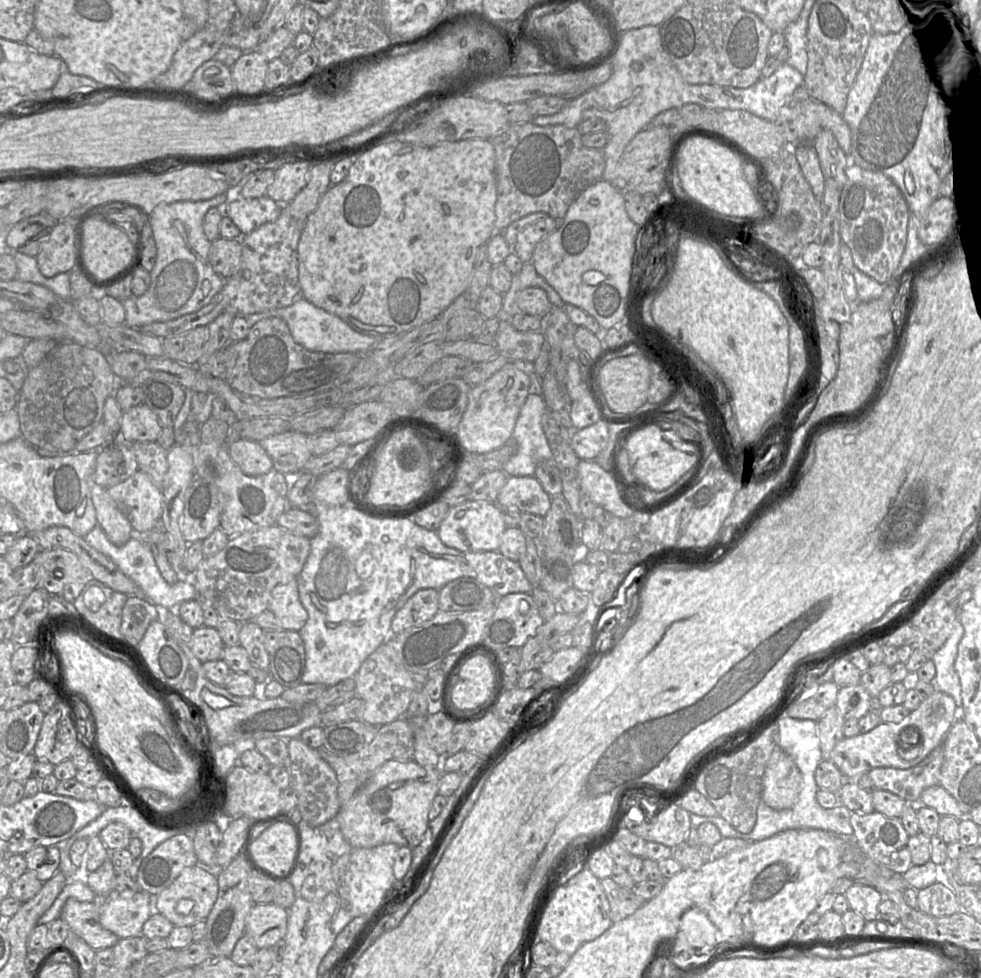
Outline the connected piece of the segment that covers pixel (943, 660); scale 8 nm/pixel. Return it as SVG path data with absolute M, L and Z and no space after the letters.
M957 619L948 639L932 654L932 661L936 667L933 679L935 688L952 696L957 706L957 719L963 719L962 689L959 676L955 670L955 659L958 645L964 634L964 628Z

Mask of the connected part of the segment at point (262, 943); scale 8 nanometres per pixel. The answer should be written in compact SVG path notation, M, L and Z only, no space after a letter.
M255 904L246 918L245 935L260 948L272 948L279 940L285 939L288 927L288 910L275 904Z

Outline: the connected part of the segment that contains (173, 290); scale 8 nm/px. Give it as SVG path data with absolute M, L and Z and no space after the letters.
M236 190L219 194L205 201L179 201L174 203L160 203L150 214L150 224L153 238L156 244L157 256L153 269L149 272L151 284L147 291L141 296L134 296L120 301L125 308L125 325L130 328L140 327L154 323L166 322L177 319L185 314L197 312L205 307L221 291L225 280L214 271L208 260L211 243L206 237L203 229L204 217L212 207L222 208L228 204Z

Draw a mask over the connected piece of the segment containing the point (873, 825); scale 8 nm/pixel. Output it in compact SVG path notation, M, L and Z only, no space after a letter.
M877 811L869 814L852 812L850 823L860 847L874 862L900 874L904 874L913 865L908 847L910 836L903 827L900 817L886 817Z

